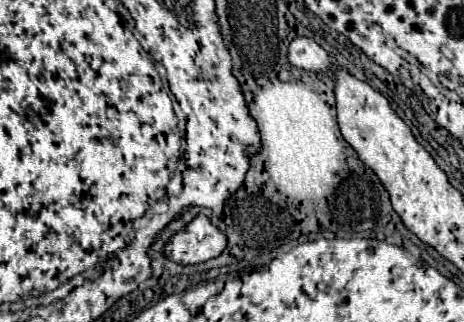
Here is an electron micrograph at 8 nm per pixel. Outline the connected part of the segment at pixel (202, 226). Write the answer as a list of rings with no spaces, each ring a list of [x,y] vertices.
[[[198,215],[182,233],[166,245],[166,253],[184,265],[194,265],[218,257],[226,247],[224,233],[214,227],[208,217]]]

